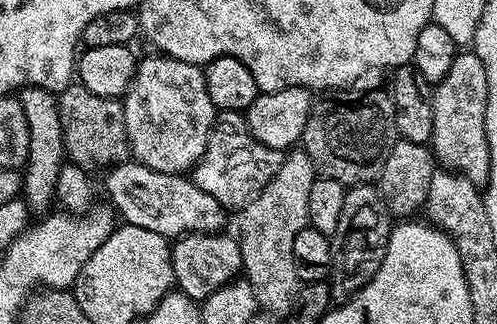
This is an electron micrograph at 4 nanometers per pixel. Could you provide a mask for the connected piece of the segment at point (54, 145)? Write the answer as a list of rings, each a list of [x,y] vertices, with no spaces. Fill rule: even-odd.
[[[29,86],[18,89],[17,98],[21,102],[21,110],[25,110],[25,118],[29,118],[29,158],[21,169],[23,178],[21,196],[27,201],[27,207],[32,213],[43,214],[52,207],[51,203],[56,203],[58,175],[65,163],[59,97],[41,86]]]

